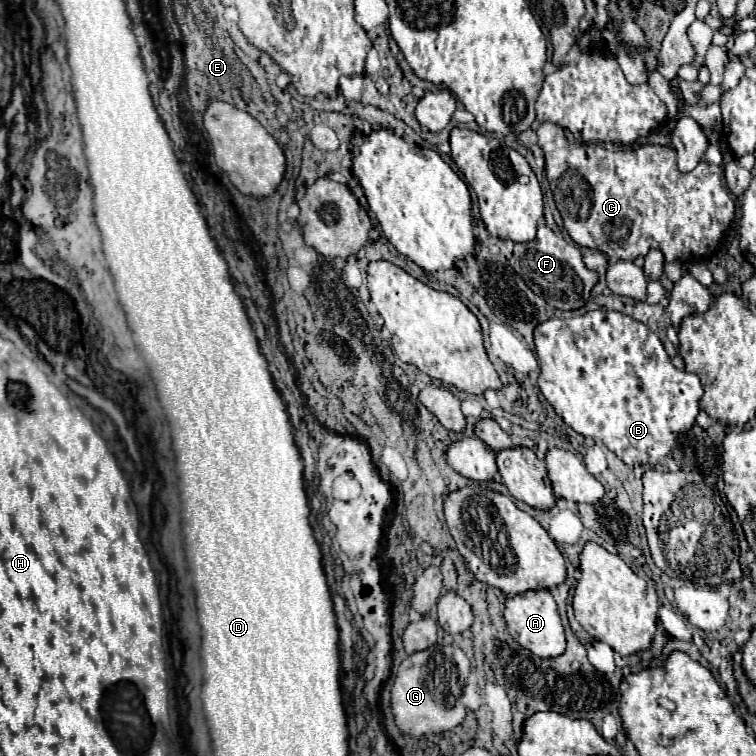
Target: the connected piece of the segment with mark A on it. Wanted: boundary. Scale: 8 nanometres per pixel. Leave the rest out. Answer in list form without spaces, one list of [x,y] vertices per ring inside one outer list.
[[[528,592],[524,596],[506,598],[504,612],[508,634],[526,650],[530,650],[538,658],[558,658],[566,650],[566,636],[560,622],[560,614],[556,602],[550,592]]]

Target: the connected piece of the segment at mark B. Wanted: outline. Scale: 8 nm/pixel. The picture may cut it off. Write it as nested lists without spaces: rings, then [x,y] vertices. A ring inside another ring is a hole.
[[[594,310],[588,312],[584,316],[576,316],[576,318],[550,318],[546,322],[542,322],[536,330],[534,330],[534,342],[536,342],[536,354],[540,360],[540,378],[538,378],[538,386],[544,394],[544,398],[552,404],[554,412],[570,426],[574,428],[578,434],[582,434],[584,438],[592,438],[592,440],[600,440],[610,452],[614,452],[628,468],[634,466],[658,466],[664,462],[666,456],[670,456],[676,446],[678,446],[678,436],[682,432],[688,432],[694,424],[696,424],[696,416],[700,412],[700,398],[704,394],[700,378],[696,374],[690,374],[686,370],[680,370],[672,364],[668,352],[664,350],[660,338],[642,322],[622,314],[622,312],[614,312],[614,310]]]

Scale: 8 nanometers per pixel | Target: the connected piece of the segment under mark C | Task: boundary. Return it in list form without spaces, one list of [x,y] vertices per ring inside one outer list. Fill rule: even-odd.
[[[542,122],[536,134],[544,150],[550,188],[556,194],[556,208],[562,214],[564,228],[578,246],[600,250],[610,260],[634,260],[636,256],[646,256],[650,248],[658,248],[666,262],[688,262],[702,256],[708,258],[734,222],[736,204],[724,184],[722,166],[700,160],[692,172],[684,174],[678,170],[676,152],[670,146],[644,144],[632,152],[606,150],[600,144],[570,142],[564,130],[552,122]]]

